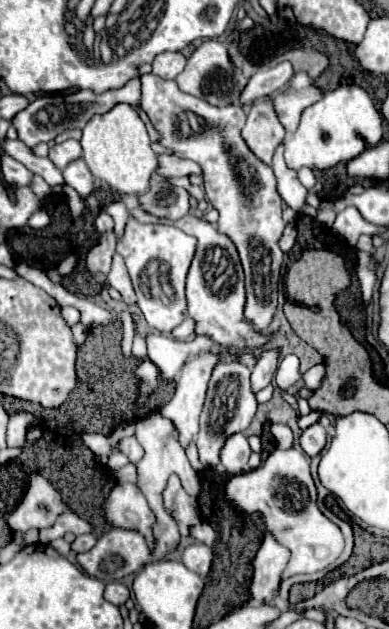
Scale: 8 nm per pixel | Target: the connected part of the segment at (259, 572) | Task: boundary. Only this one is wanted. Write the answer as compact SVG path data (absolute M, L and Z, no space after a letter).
M270 532L264 534L264 540L254 558L254 574L250 584L250 596L258 604L274 604L276 592L290 560L290 550L282 546Z

